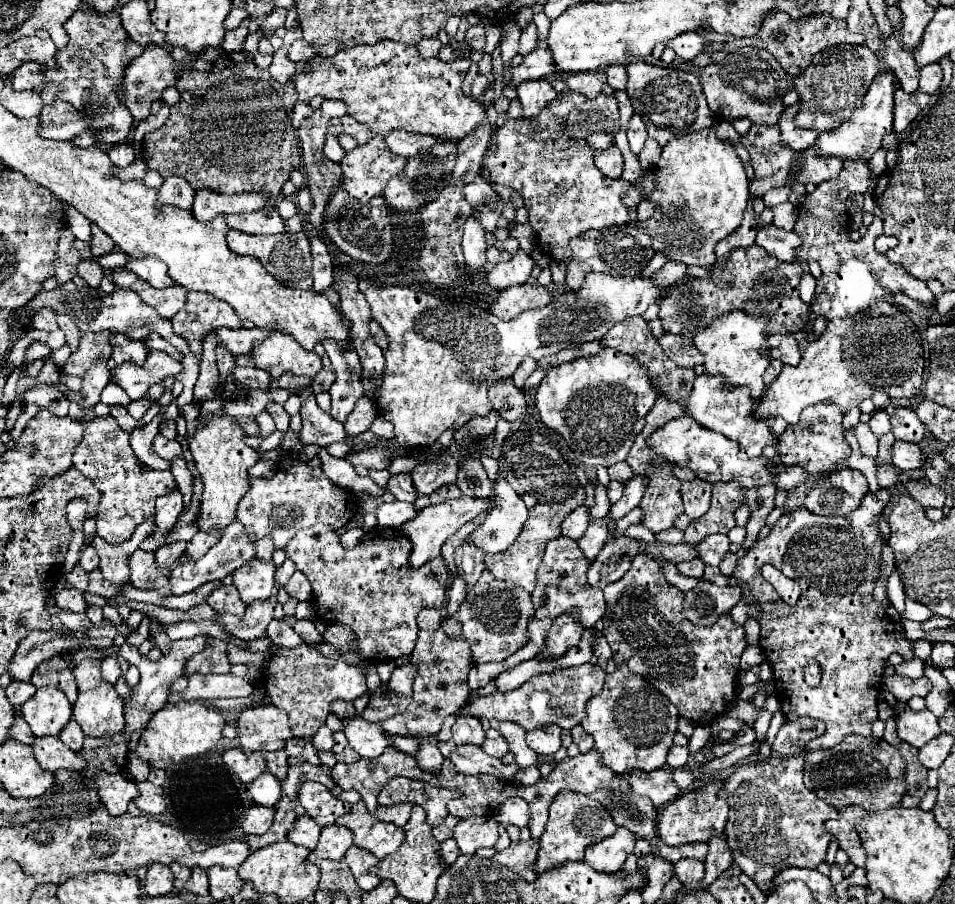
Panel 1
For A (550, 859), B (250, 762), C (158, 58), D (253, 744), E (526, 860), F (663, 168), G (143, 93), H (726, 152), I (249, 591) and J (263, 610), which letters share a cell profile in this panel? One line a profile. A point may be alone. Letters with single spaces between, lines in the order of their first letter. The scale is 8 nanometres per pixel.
A
B
C G
D
E
F H
I
J

